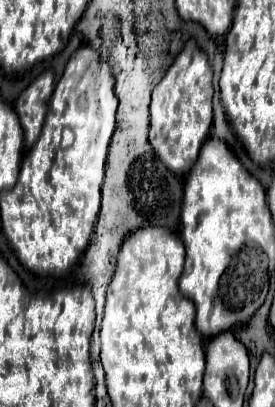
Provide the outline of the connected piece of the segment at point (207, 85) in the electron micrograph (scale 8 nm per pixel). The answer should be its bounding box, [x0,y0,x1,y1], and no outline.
[150,42,212,176]

